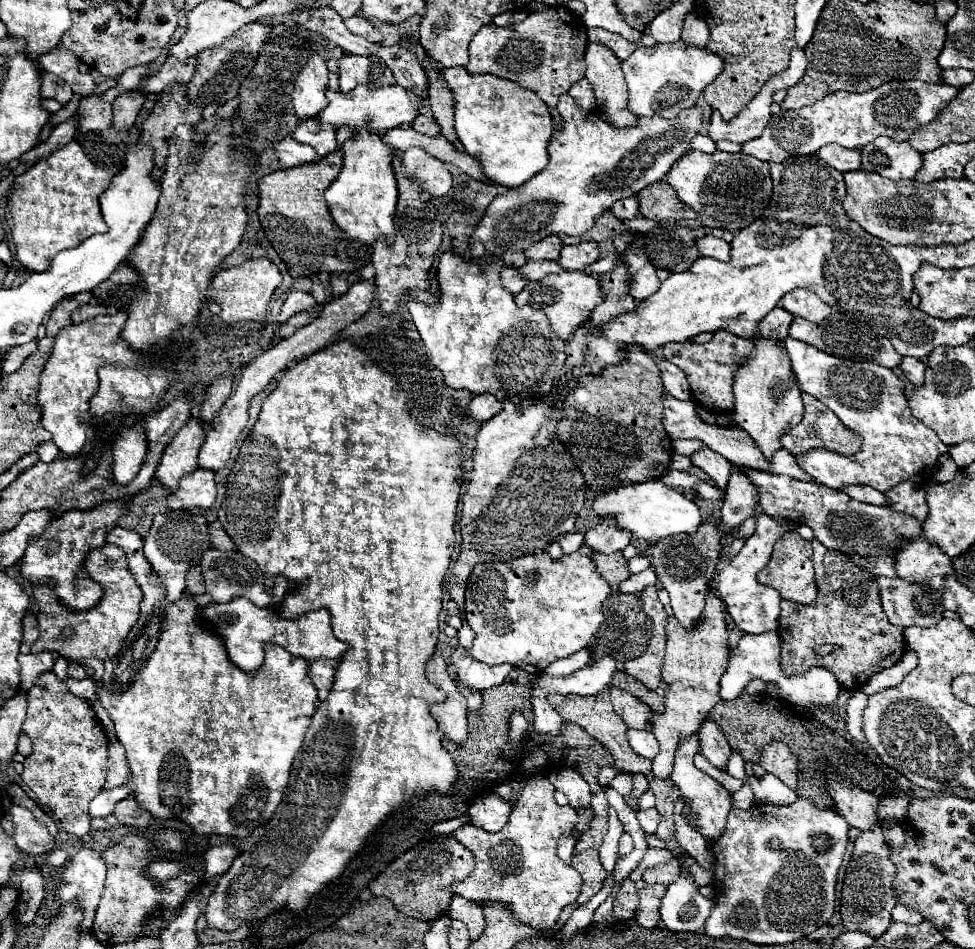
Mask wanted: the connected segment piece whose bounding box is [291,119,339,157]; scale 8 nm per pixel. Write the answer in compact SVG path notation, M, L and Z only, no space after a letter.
M303 119L291 133L291 137L299 143L311 145L321 157L339 149L335 139L335 127L333 125L319 125L315 119Z

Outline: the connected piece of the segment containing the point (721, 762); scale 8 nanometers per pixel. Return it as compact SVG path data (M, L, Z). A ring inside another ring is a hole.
M703 721L697 735L701 739L701 751L699 753L705 755L713 767L725 769L733 751L729 747L727 739L723 737L723 733L719 733L719 727L713 721Z

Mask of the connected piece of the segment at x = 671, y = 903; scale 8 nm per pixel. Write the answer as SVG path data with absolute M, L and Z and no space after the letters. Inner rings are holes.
M683 869L661 901L661 923L675 933L697 933L703 929L711 909L713 901L697 891L697 885Z

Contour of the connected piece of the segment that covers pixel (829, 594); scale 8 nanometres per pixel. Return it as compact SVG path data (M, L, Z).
M813 539L813 563L817 575L817 599L809 605L799 605L791 601L781 601L781 617L779 617L779 637L781 637L781 669L789 675L807 673L807 669L819 665L839 679L839 685L847 691L861 689L867 679L883 669L895 665L905 653L905 637L903 629L889 623L887 615L881 609L879 589L875 577L869 571L859 569L849 563L847 557L839 551L823 547L817 539Z

